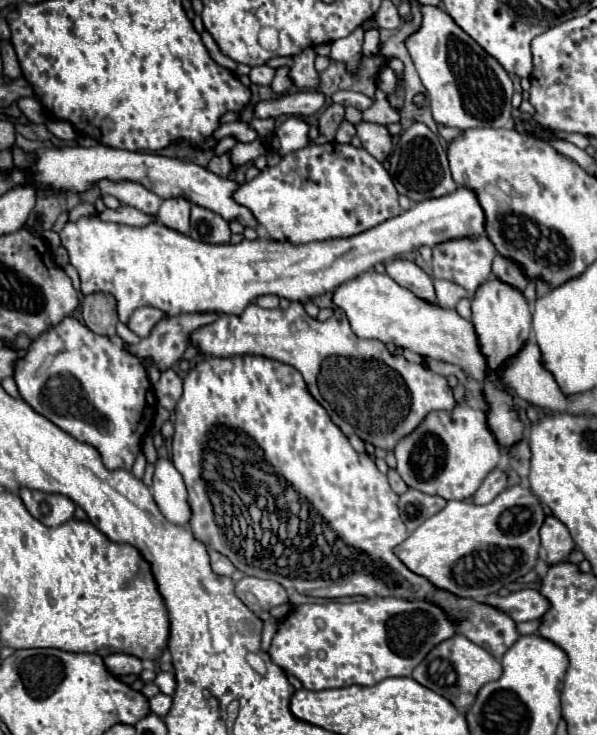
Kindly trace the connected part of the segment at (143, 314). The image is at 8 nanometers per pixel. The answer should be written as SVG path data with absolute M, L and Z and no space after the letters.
M142 307L142 309L136 309L132 315L130 315L130 321L126 323L126 327L130 331L134 331L138 337L148 337L152 327L164 319L164 313L154 309L154 307Z

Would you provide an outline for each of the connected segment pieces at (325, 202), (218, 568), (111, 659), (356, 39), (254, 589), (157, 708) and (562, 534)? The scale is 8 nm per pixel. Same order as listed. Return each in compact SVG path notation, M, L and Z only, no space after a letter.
M336 141L324 145L308 145L304 149L288 153L278 165L266 167L258 177L242 183L242 187L234 193L234 199L254 213L258 223L268 229L272 239L288 239L294 245L352 237L402 213L398 205L398 191L394 189L394 183L384 165L378 163L370 153L366 153L366 149L356 149L350 143L340 145Z
M210 551L210 563L212 563L212 571L218 575L232 575L236 571L232 561L218 551Z
M124 653L104 657L104 665L112 675L138 675L142 671L142 661Z
M362 27L354 29L354 33L350 33L350 37L332 41L332 51L330 51L330 59L334 61L344 61L348 65L348 69L356 69L358 61L362 57Z
M242 577L236 583L236 595L242 599L246 607L250 607L254 613L270 611L276 605L282 605L288 601L288 593L282 585L268 579L258 577Z
M158 693L158 695L154 695L154 697L150 699L150 709L152 709L156 715L160 715L160 717L164 717L164 715L168 713L170 705L172 705L172 697L170 697L170 695L164 695L164 693Z
M546 517L546 523L540 529L542 547L546 549L546 563L558 565L568 559L568 555L576 549L574 539L570 537L564 523L560 523L556 517Z

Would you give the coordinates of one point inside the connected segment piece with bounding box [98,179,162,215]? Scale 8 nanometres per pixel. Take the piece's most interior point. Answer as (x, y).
(136, 195)

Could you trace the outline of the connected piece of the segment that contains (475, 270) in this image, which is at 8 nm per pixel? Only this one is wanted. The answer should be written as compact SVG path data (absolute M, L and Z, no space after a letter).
M488 237L446 241L434 247L432 275L434 279L448 279L474 293L484 281L490 279L494 259L494 245Z

